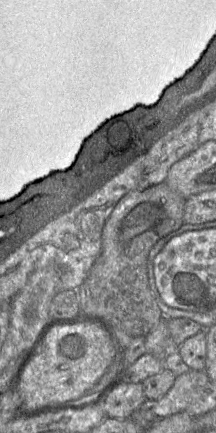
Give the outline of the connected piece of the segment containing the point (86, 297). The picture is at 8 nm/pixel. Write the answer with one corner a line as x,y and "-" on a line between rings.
166,182
130,192
121,198
104,225
100,255
78,288
81,314
102,317
114,328
120,328
131,337
146,336
162,320
150,253
160,239
178,230
185,223
186,201
187,198
171,189

